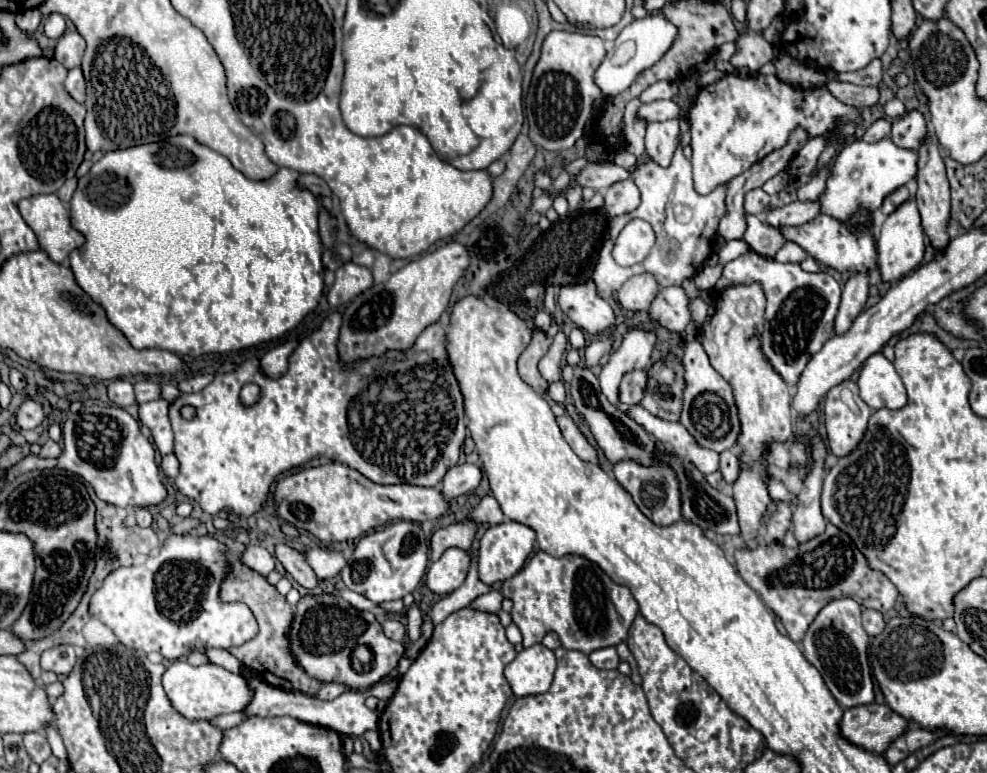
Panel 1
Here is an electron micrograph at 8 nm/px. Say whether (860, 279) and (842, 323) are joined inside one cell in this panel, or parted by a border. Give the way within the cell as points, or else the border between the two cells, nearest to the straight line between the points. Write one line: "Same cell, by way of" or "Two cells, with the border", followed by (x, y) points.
Same cell, by way of (851, 288)

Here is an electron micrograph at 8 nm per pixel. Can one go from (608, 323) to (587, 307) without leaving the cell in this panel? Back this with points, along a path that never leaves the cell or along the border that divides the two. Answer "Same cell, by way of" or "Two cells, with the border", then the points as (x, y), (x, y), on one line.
Same cell, by way of (590, 318)

